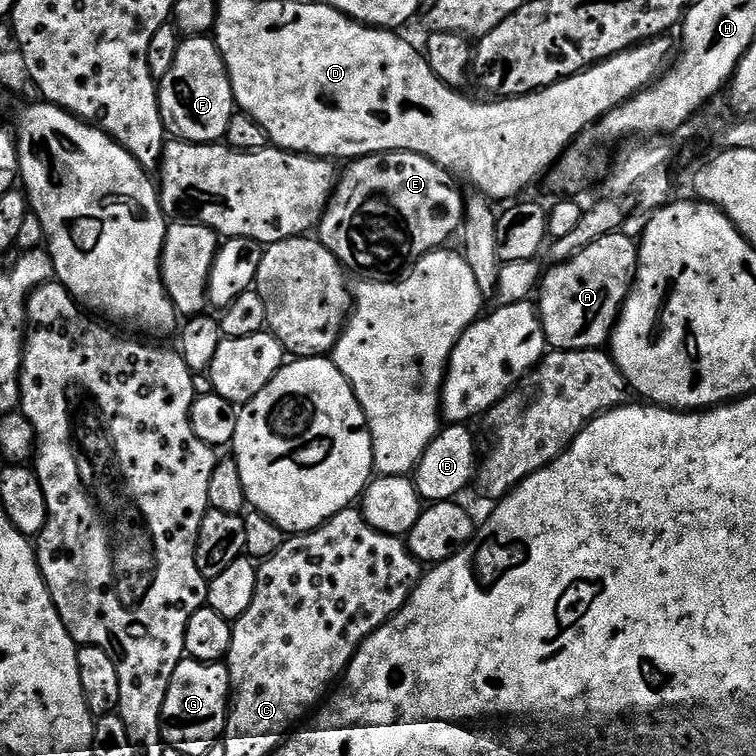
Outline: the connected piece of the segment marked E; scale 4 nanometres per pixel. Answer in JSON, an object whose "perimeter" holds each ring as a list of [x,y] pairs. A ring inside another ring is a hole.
{"perimeter":[[[376,152],[351,161],[345,168],[320,219],[318,239],[349,273],[357,272],[357,277],[365,280],[395,281],[423,256],[443,249],[444,243],[461,231],[465,197],[456,189],[453,173],[439,168],[430,158],[417,152]]]}

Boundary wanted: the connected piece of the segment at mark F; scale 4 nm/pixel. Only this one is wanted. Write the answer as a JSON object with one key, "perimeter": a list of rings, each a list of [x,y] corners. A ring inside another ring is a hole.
{"perimeter":[[[211,35],[181,39],[170,74],[158,81],[160,113],[165,133],[171,139],[191,144],[214,144],[224,140],[230,118],[237,115],[236,99],[228,67]]]}

